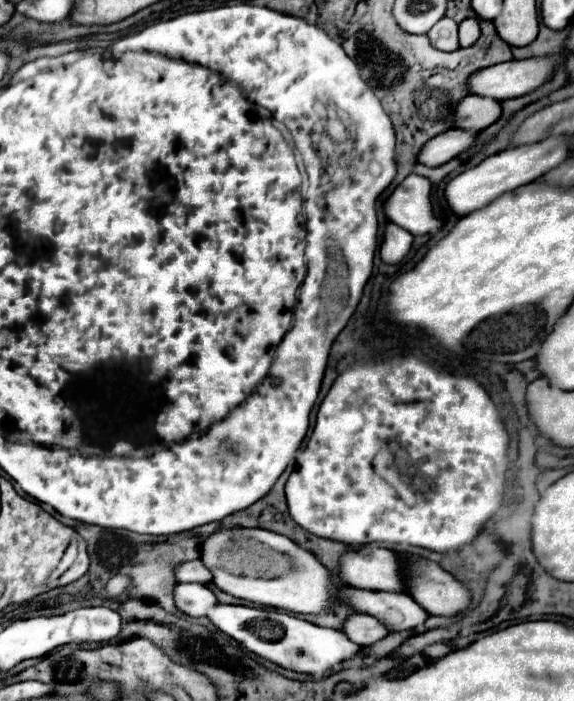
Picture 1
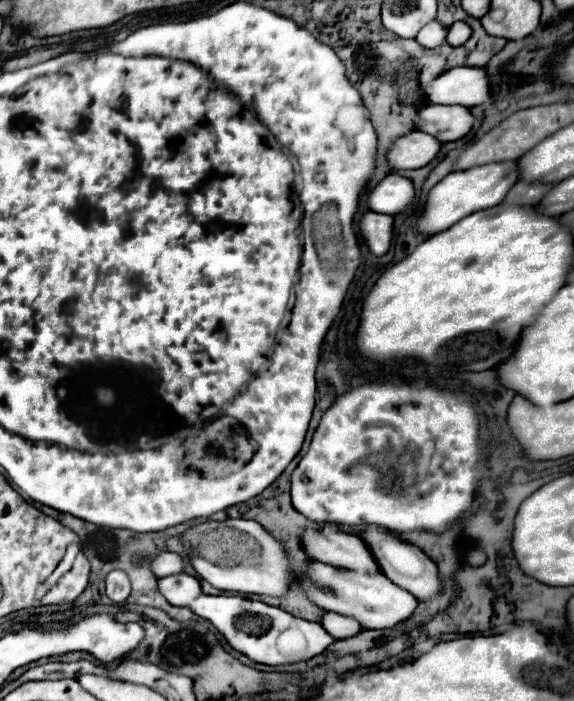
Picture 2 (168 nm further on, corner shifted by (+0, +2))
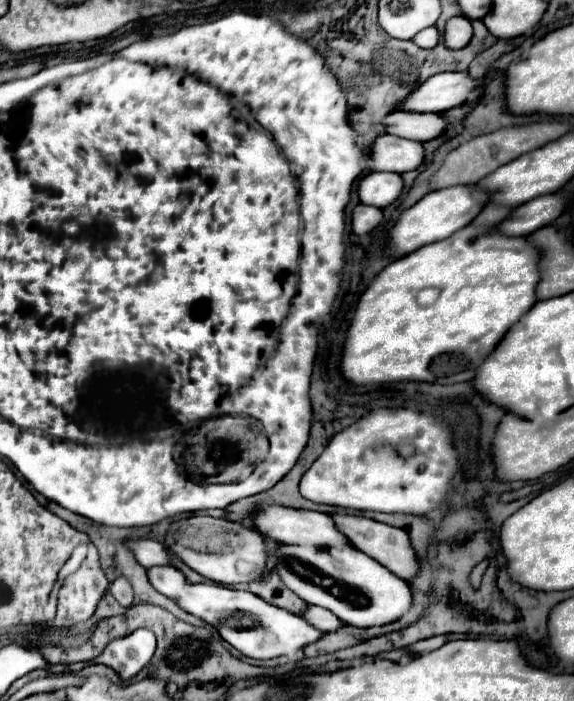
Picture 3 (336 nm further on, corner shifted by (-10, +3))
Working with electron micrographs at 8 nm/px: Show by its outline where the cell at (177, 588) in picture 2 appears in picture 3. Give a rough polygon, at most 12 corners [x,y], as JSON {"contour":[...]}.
{"contour":[[171,565],[149,567],[147,577],[171,599],[187,587],[183,573]]}

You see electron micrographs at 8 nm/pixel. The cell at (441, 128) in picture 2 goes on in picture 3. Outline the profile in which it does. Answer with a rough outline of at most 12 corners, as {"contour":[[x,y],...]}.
{"contour":[[393,111],[387,133],[429,141],[447,131],[437,113]]}

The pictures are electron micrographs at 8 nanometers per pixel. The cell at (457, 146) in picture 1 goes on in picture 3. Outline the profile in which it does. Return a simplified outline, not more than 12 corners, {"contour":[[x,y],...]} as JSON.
{"contour":[[381,135],[373,171],[405,173],[423,161],[419,141]]}

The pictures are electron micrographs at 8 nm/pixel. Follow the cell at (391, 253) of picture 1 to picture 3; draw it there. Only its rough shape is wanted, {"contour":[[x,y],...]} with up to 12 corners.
{"contour":[[359,203],[351,213],[351,227],[367,235],[379,225],[381,211]]}

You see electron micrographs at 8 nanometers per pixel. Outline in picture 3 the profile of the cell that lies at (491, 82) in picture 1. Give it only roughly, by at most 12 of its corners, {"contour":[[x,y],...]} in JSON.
{"contour":[[439,73],[397,109],[439,113],[473,103],[481,89],[467,73]]}

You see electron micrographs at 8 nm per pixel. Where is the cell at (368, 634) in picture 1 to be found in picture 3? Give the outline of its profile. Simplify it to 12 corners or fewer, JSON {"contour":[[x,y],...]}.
{"contour":[[309,607],[301,613],[307,623],[323,633],[343,627],[331,611]]}

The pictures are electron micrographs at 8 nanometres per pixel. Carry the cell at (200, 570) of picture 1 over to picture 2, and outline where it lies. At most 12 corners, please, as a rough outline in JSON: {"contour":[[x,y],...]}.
{"contour":[[161,552],[153,560],[159,578],[185,572],[185,562],[175,552]]}

